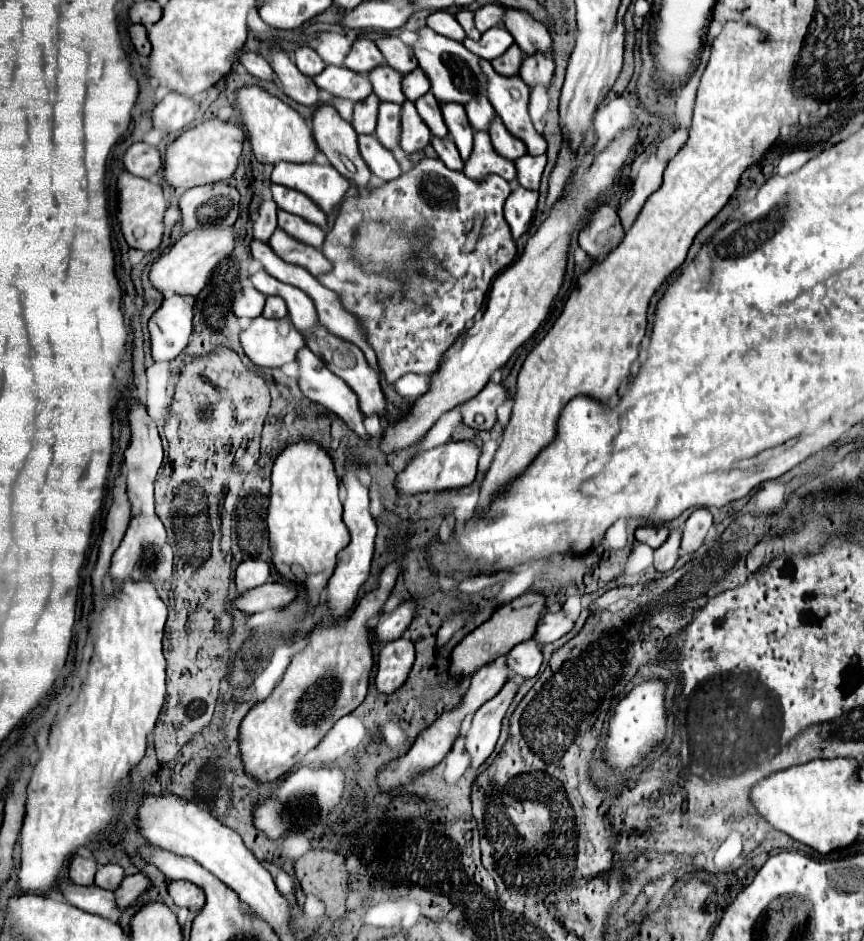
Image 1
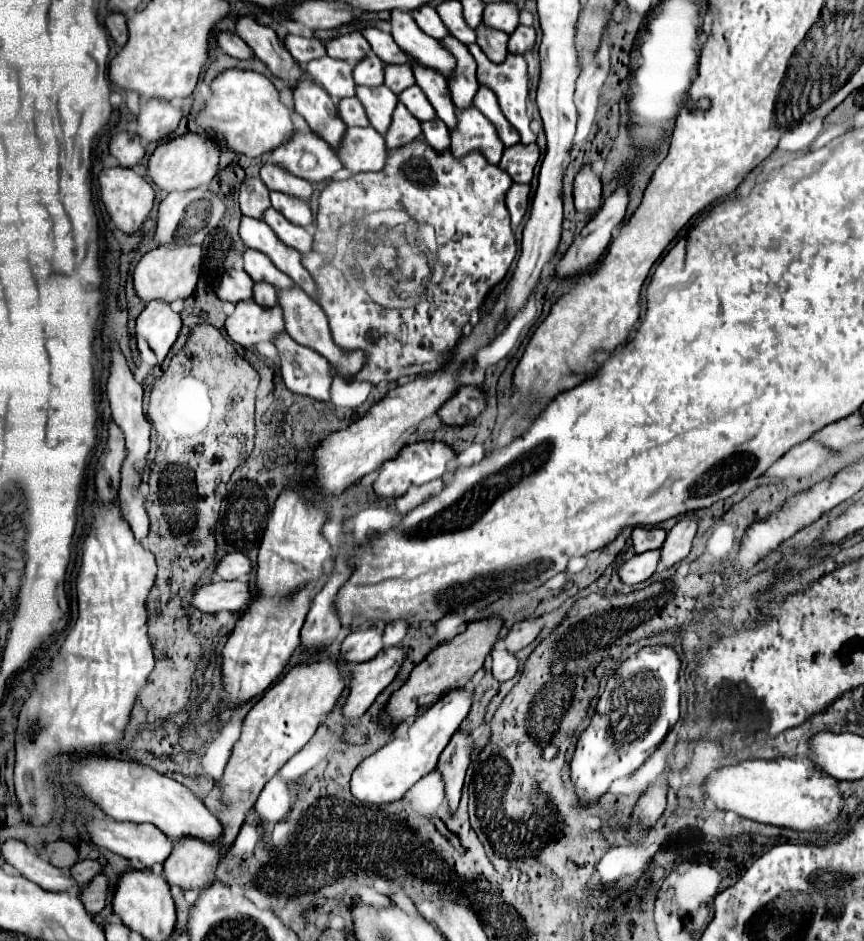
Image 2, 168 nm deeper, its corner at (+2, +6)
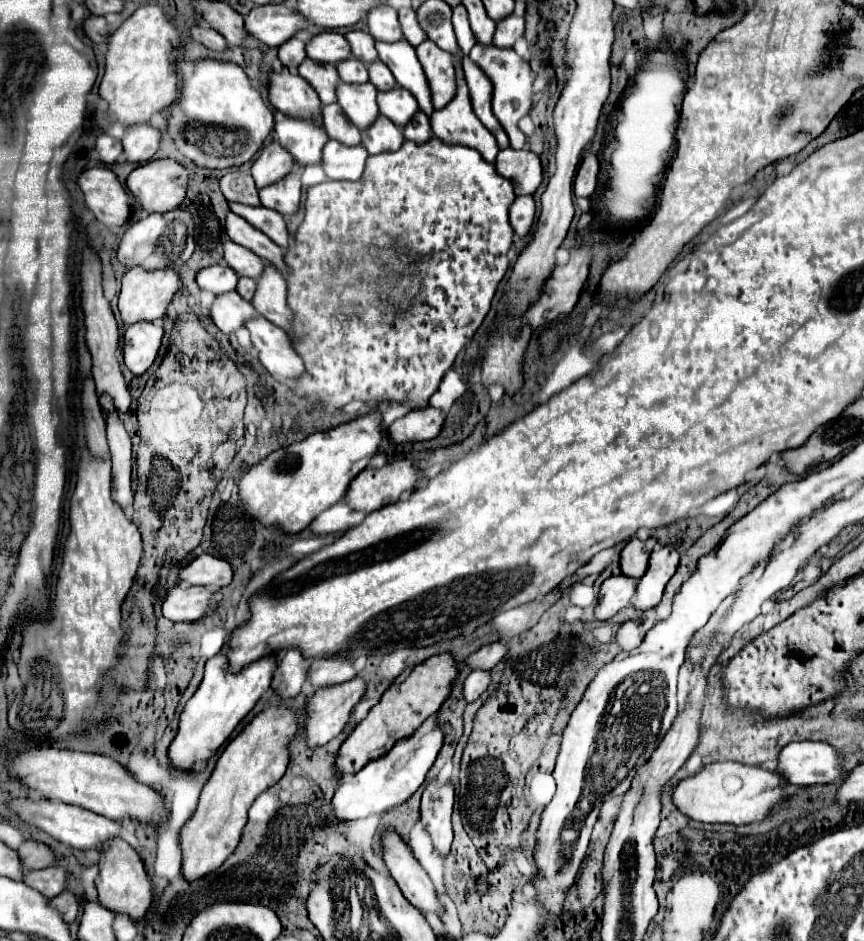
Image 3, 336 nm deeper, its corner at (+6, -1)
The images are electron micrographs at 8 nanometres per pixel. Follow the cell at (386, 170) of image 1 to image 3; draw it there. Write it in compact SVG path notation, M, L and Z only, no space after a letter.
M329 140L323 148L321 168L329 180L359 180L365 170L367 150L359 146L345 146L337 140Z

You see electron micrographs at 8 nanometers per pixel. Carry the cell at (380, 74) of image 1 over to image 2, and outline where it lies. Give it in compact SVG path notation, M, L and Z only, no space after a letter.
M369 53L355 65L355 83L363 87L379 87L385 83L385 63L375 53Z

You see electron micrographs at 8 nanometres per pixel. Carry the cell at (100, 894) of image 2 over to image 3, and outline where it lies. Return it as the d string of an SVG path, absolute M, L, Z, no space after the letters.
M67 890L61 892L61 896L51 898L49 906L55 908L57 912L61 912L61 916L63 916L63 920L67 924L71 924L75 920L77 912L79 912L79 900L77 900L77 896L73 892L67 892Z

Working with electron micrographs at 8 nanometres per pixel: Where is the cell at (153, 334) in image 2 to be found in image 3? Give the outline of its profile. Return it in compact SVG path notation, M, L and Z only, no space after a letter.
M135 322L123 334L123 362L135 374L141 376L157 358L163 338L163 324Z

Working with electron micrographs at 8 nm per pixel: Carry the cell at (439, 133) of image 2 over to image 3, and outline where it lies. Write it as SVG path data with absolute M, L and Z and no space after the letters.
M417 112L413 116L413 120L403 128L403 136L405 140L413 140L417 144L423 144L431 138L431 126L429 126L429 118L425 116L425 112Z

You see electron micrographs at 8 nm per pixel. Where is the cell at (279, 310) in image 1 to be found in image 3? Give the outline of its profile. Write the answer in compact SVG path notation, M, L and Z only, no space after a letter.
M239 276L239 282L237 282L237 292L245 298L245 300L251 300L253 294L255 294L255 286L257 282L253 278L245 278L245 276Z

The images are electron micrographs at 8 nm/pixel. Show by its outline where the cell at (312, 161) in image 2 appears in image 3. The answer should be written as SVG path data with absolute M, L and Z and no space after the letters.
M289 116L275 124L275 138L287 152L293 154L299 166L319 164L321 150L329 140L325 130L317 122Z

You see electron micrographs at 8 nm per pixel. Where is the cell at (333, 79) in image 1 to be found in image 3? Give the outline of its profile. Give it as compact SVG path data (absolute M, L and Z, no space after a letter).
M305 58L299 64L299 76L303 76L317 92L321 104L331 104L335 102L335 88L339 82L339 74L333 64L321 64Z

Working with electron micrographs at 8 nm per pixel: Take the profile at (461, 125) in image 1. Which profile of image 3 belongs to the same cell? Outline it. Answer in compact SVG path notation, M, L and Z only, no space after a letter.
M405 40L399 42L375 42L379 60L389 66L399 86L407 88L419 102L419 108L429 116L433 112L431 92L425 80L425 72L417 60L415 48Z

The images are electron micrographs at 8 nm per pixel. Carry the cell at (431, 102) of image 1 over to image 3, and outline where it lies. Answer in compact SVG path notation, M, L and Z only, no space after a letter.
M395 86L389 92L379 92L377 94L377 106L379 106L379 112L383 116L393 120L393 124L397 124L401 128L419 110L417 100L413 100L413 94L401 86Z

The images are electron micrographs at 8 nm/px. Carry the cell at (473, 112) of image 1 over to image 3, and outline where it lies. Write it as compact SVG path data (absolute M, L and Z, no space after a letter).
M425 40L415 48L421 66L425 68L425 76L429 80L433 108L441 110L455 96L455 66L453 54L443 52L431 40Z

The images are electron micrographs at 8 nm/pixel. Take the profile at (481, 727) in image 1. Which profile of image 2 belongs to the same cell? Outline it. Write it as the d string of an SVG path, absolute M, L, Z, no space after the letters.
M459 729L451 737L445 751L441 753L437 769L441 771L441 775L445 779L445 793L449 797L451 811L455 811L457 805L459 805L461 787L463 787L465 771L467 771L467 767L471 763L473 747L475 747L475 743L471 741L471 733L465 731L465 729Z

